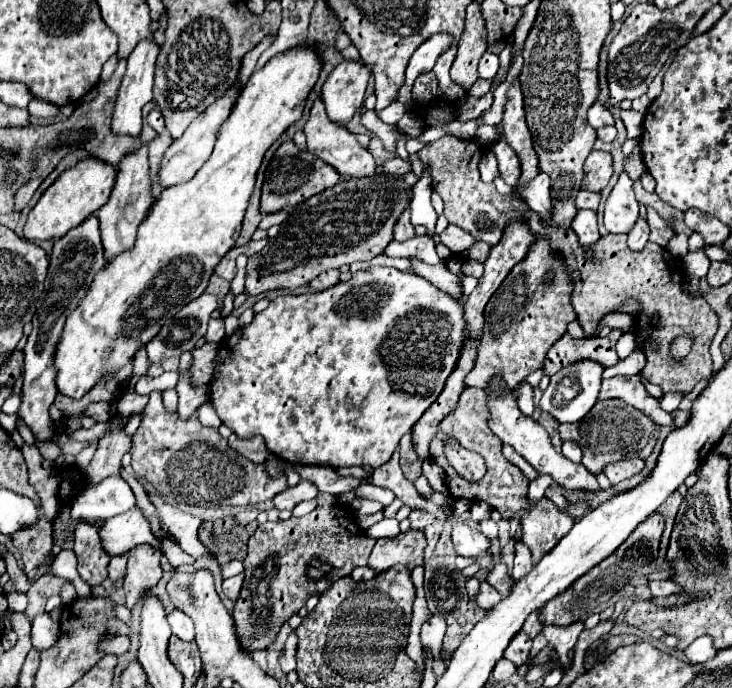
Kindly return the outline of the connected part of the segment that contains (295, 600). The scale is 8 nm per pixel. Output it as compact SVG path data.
M318 494L318 504L314 512L302 518L292 516L286 522L260 524L248 540L248 556L244 560L246 578L232 610L236 638L240 638L240 646L248 654L268 648L276 640L280 626L294 616L312 594L322 594L356 566L366 566L368 562L376 540L362 536L354 514L340 506L338 496Z

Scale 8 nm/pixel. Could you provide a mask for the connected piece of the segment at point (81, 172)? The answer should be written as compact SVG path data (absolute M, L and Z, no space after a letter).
M92 156L78 162L78 166L62 172L60 178L42 194L38 204L28 214L28 220L24 224L24 238L30 242L54 240L64 236L68 230L80 226L88 216L92 216L100 206L108 202L114 178L116 166L110 166Z

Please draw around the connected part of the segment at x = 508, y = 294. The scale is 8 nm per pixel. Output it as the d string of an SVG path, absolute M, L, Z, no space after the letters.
M548 240L532 244L526 258L510 270L506 280L486 304L486 324L478 358L472 372L464 378L464 384L488 390L492 378L502 378L506 382L506 390L512 390L528 374L542 368L548 348L566 332L566 326L576 320L576 312L570 304L570 292L572 282L568 272L550 248Z

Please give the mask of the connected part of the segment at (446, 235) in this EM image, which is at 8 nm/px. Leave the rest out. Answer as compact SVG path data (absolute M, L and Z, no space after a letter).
M452 224L440 234L440 238L442 238L442 244L450 248L452 254L456 254L456 252L466 252L466 250L472 248L472 244L476 242L476 238L474 238L472 234L464 232L462 228L452 226Z

